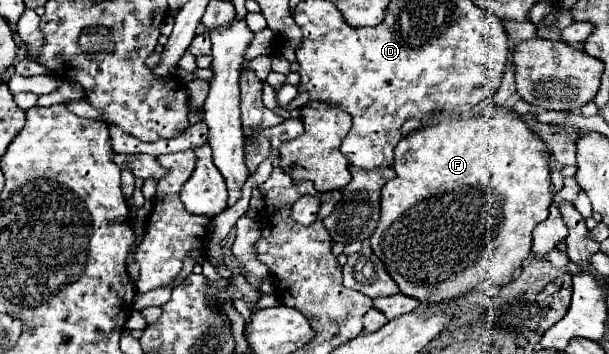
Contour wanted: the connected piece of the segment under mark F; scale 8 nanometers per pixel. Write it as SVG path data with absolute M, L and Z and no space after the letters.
M494 107L488 111L488 115L470 115L470 117L456 117L452 111L436 111L432 113L426 123L408 133L396 147L396 161L394 161L394 171L396 177L390 179L382 187L382 197L380 197L380 219L378 227L370 237L372 251L380 257L380 261L386 265L386 271L390 277L398 283L400 293L410 295L418 301L448 301L464 295L466 291L478 287L480 283L490 283L490 285L508 285L512 281L512 275L522 267L522 261L528 259L530 249L532 249L532 231L538 223L548 219L548 209L552 205L552 183L550 183L550 161L552 153L546 147L546 143L528 129L528 125L516 115L510 107Z

